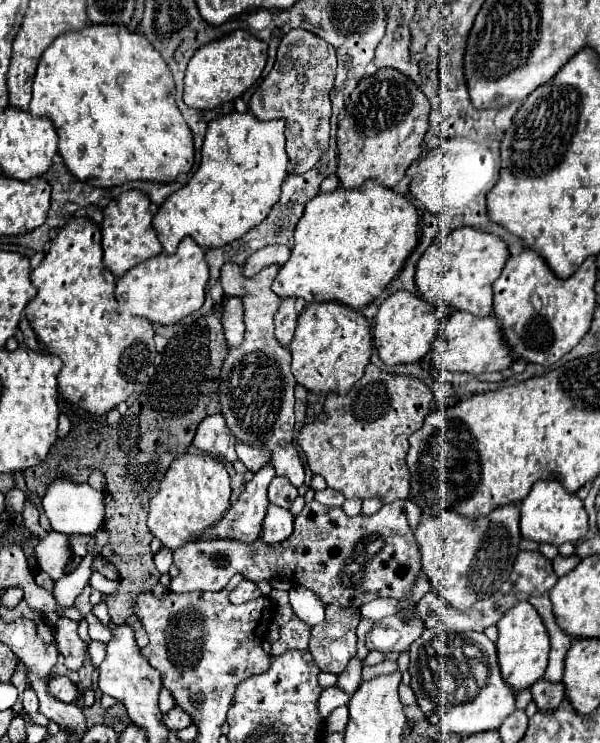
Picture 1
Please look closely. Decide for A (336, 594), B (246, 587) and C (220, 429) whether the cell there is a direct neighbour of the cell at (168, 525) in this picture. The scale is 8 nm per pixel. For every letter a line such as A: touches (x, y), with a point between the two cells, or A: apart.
A: touches (182, 545)
B: apart
C: touches (212, 455)

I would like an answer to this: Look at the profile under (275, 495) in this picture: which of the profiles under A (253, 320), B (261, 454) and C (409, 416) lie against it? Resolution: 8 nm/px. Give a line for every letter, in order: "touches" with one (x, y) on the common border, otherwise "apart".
A: touches (287, 479)
B: apart
C: apart

